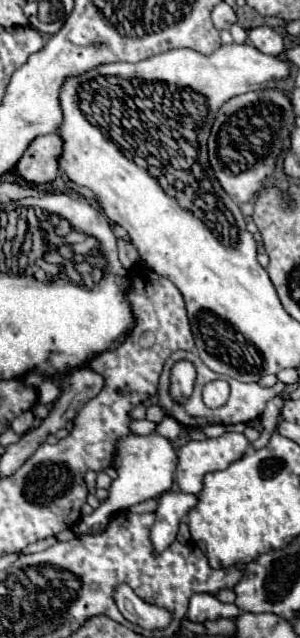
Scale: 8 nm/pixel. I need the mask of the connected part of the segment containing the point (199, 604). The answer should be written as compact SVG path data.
M193 594L187 618L193 622L205 622L215 618L235 618L239 614L241 610L237 610L235 604L219 602L213 594Z

